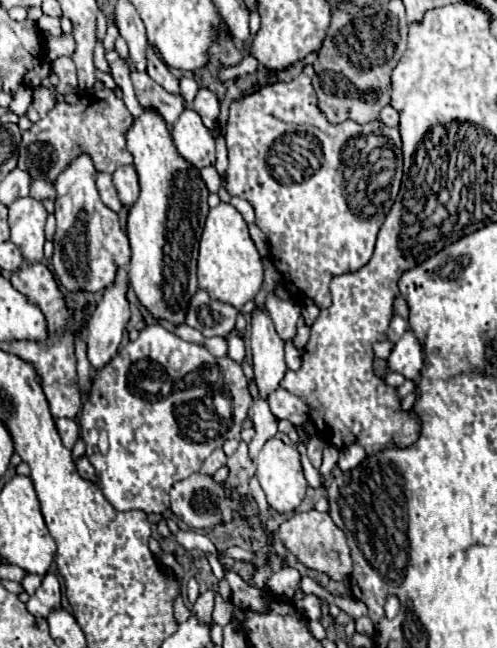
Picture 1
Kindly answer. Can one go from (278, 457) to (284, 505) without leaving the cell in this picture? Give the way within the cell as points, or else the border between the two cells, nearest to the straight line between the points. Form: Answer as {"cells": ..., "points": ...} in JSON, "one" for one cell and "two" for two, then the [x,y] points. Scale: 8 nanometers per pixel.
{"cells":"one","points":[[281,481]]}

